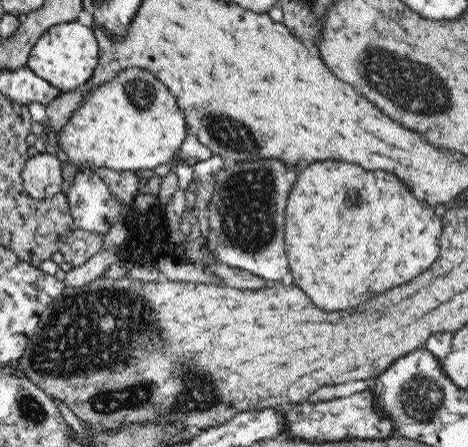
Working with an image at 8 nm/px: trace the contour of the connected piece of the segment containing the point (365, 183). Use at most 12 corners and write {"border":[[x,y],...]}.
{"border":[[318,161],[285,208],[294,284],[356,308],[434,264],[390,172]]}

